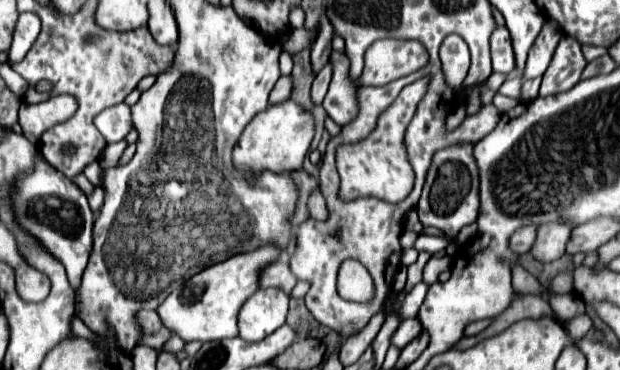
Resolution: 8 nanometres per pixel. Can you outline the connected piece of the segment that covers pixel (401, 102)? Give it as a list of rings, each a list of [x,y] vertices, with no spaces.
[[[417,84],[405,86],[399,94],[399,98],[393,102],[387,112],[379,116],[377,128],[369,134],[367,140],[353,144],[353,146],[341,146],[337,150],[337,170],[341,176],[341,198],[353,200],[361,196],[377,196],[385,202],[401,202],[413,188],[415,172],[407,156],[405,146],[405,130],[409,122],[413,120],[413,114],[417,112],[417,106],[421,98],[425,96],[425,88],[413,90]]]

